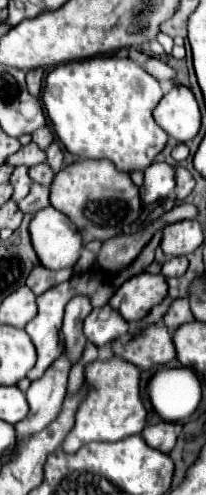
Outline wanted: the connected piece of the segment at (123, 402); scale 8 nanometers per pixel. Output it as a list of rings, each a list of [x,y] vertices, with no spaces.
[[[111,357],[107,361],[93,361],[85,367],[85,379],[93,385],[87,399],[77,409],[75,427],[63,441],[63,451],[75,453],[83,445],[91,441],[119,441],[123,437],[141,433],[147,419],[147,409],[141,401],[141,373],[133,363],[125,363],[123,359]]]

